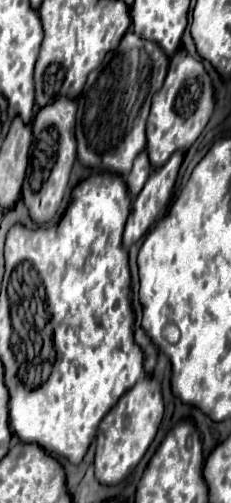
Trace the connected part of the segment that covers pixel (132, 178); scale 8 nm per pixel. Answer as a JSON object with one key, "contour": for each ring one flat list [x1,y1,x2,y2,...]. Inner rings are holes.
{"contour":[[142,151,136,159,134,159,134,165,132,165,132,171,126,175,126,183,128,183,128,191,132,197,136,197,140,193,140,189,144,187,148,175,152,173,152,165,148,161,148,153]]}

